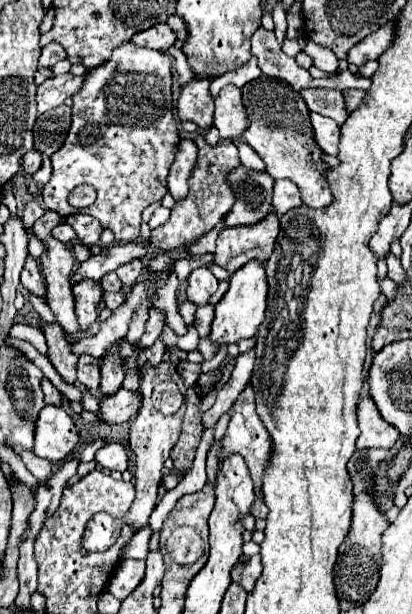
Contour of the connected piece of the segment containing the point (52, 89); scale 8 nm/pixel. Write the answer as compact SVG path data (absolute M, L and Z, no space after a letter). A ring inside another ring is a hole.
M64 73L60 77L46 79L42 85L38 85L36 93L36 107L38 113L44 113L48 109L54 109L64 103L66 97L72 97L80 91L84 77L74 77L72 73Z

